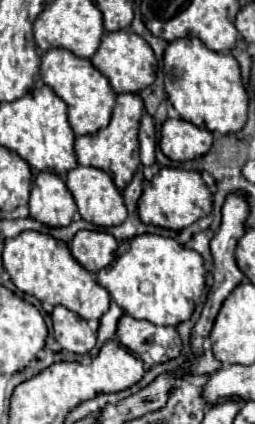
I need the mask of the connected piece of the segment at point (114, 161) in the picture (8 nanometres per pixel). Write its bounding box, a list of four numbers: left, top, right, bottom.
[74,93,144,191]

